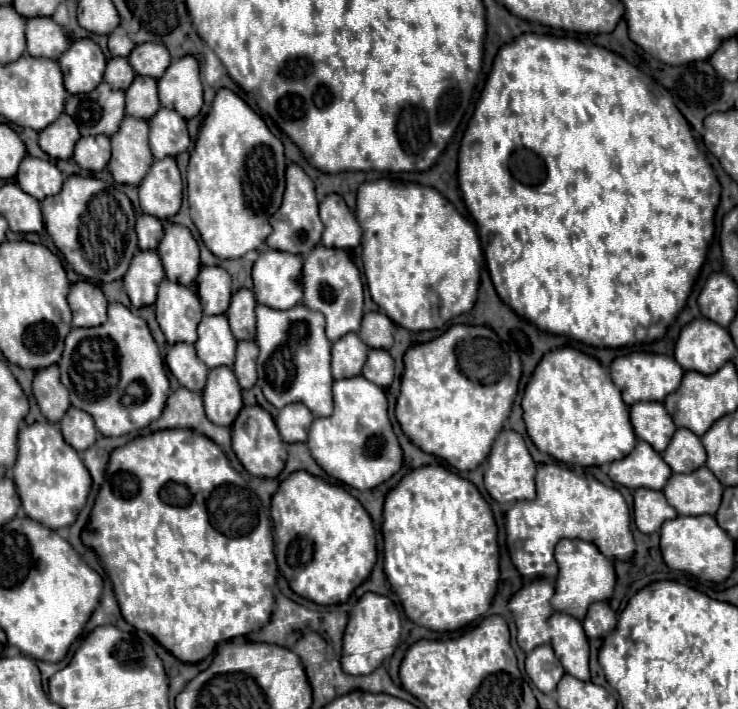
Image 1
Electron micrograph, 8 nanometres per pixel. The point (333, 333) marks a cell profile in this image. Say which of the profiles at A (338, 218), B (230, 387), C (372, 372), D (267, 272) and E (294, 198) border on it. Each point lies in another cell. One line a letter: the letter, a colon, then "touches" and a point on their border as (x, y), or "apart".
A: touches (334, 247)
B: apart
C: apart
D: touches (298, 280)
E: touches (311, 250)

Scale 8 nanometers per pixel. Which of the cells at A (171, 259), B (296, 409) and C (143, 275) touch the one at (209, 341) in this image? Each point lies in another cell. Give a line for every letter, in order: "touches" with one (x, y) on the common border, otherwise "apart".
A: apart
B: apart
C: apart

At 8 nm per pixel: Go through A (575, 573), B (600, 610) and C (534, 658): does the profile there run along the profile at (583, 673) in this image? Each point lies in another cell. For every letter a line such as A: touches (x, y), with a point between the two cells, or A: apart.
A: touches (572, 616)
B: touches (584, 631)
C: touches (557, 657)

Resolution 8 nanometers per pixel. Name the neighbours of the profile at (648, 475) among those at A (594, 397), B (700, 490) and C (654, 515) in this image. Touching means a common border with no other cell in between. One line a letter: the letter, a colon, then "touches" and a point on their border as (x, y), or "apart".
A: touches (626, 455)
B: touches (667, 481)
C: touches (648, 487)

